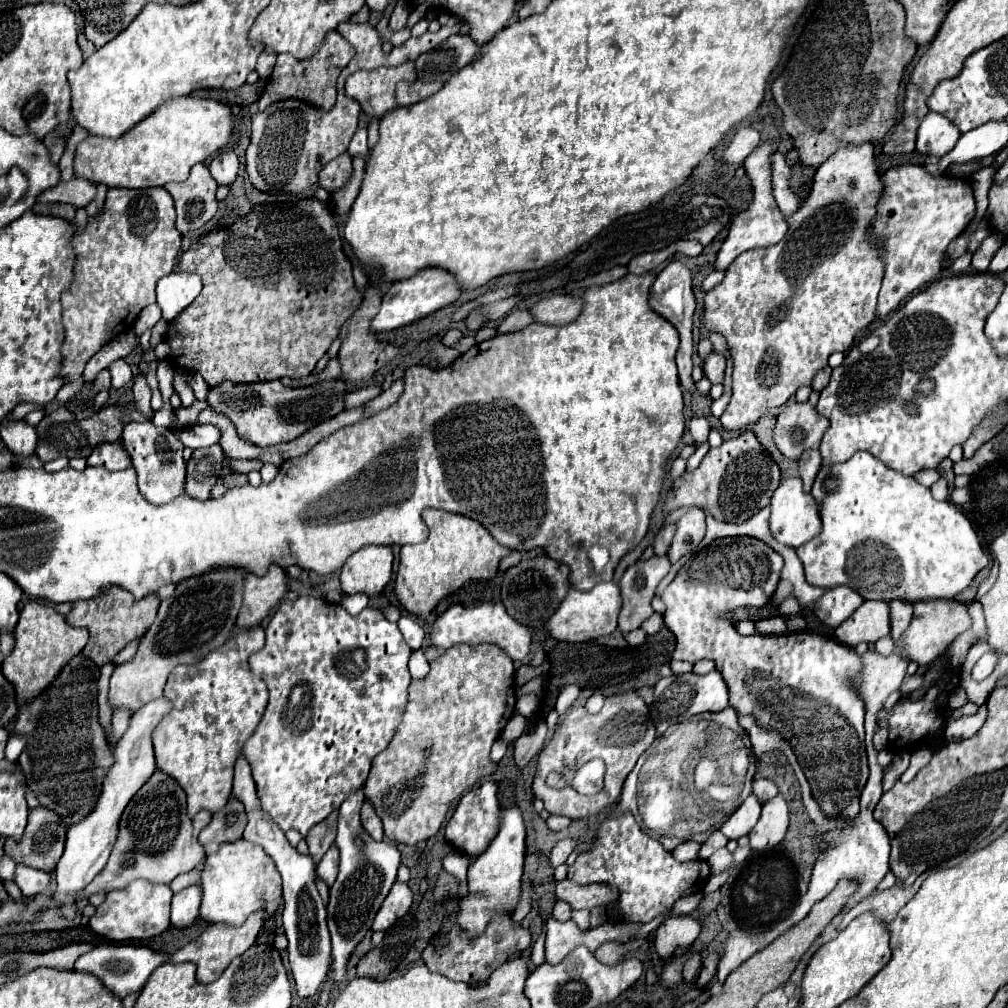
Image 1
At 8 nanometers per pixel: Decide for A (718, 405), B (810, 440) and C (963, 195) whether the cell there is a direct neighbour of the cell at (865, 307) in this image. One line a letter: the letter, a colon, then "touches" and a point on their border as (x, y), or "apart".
A: touches (731, 386)
B: touches (784, 405)
C: touches (876, 247)

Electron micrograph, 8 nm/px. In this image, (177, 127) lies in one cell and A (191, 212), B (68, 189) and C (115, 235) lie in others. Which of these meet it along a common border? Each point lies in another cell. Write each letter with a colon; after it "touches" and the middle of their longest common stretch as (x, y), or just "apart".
A: touches (187, 176)
B: touches (86, 179)
C: touches (136, 188)

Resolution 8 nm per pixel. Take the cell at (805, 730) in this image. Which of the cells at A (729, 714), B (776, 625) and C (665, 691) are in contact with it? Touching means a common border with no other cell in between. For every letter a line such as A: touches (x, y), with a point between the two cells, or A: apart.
A: touches (735, 709)
B: touches (773, 634)
C: touches (725, 685)

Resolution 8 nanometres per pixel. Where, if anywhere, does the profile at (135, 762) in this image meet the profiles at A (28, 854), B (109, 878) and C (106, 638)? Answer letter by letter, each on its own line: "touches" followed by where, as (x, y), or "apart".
A: touches (63, 850)
B: touches (116, 836)
C: apart

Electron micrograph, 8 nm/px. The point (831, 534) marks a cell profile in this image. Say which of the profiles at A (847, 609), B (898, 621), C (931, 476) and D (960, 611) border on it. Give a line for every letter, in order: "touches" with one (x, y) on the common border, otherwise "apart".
A: touches (849, 587)
B: touches (900, 600)
C: touches (919, 482)
D: touches (934, 599)

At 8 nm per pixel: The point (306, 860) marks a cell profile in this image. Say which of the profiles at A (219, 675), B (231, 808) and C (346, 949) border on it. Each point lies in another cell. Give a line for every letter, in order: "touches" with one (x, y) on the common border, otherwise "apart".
A: touches (233, 774)
B: touches (245, 811)
C: touches (329, 935)

